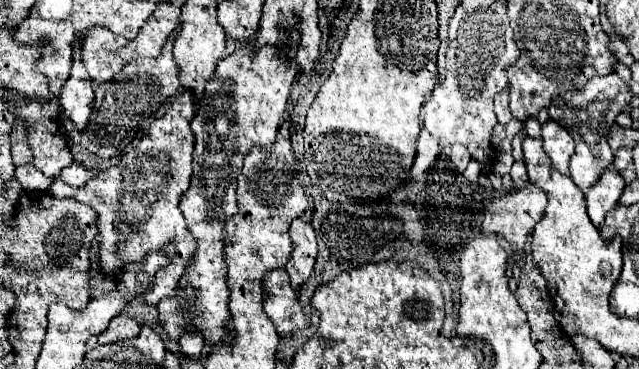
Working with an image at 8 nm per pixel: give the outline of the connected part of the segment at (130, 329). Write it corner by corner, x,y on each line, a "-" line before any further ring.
116,317
110,321
110,325
104,333
88,339
86,347
91,350
98,346
114,343
114,341
120,341
120,339
132,339
136,335
138,335
138,323
134,319

